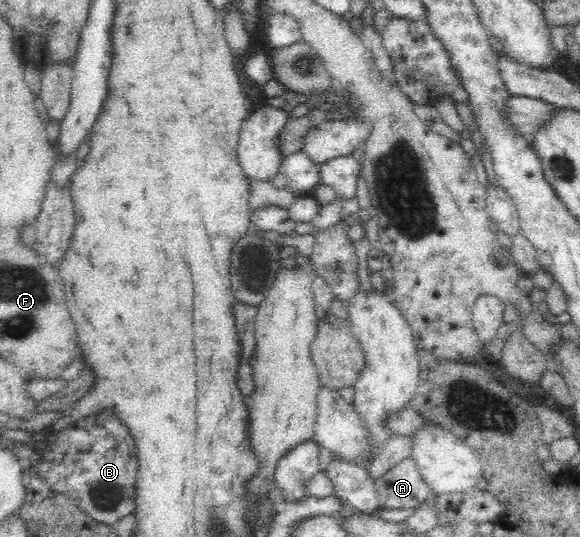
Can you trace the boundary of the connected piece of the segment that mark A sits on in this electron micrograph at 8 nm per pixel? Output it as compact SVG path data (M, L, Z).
M413 457L374 480L378 501L385 509L415 509L432 494Z

